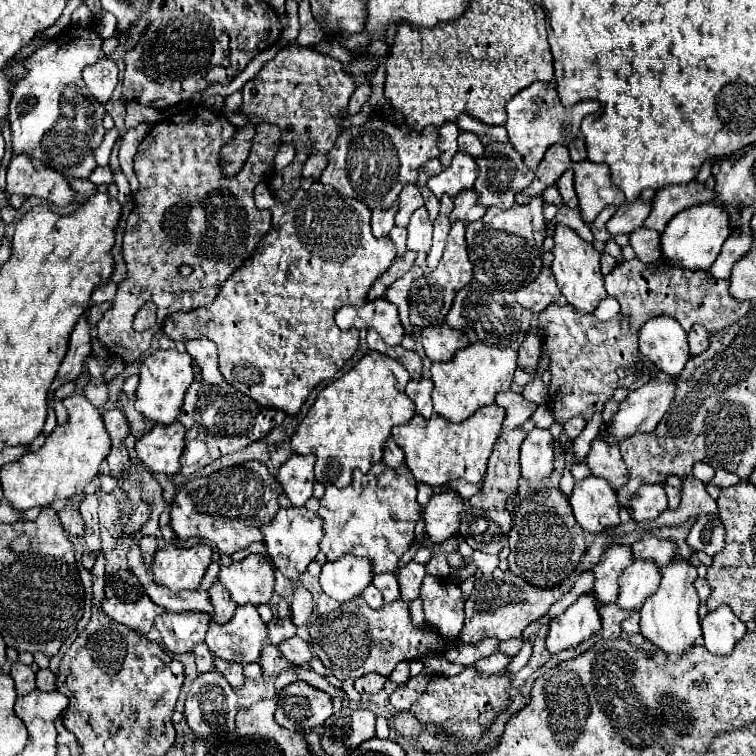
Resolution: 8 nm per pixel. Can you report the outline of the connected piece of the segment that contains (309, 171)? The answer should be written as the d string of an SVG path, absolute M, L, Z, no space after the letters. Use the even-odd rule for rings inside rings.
M310 156L306 162L304 162L304 168L302 168L302 176L304 178L316 178L318 180L318 176L324 172L322 168L326 166L326 158L324 156L320 156L322 160L316 160L316 156ZM318 168L318 170L316 170Z

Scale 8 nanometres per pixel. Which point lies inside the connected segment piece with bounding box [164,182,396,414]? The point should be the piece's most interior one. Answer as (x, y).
(273, 322)

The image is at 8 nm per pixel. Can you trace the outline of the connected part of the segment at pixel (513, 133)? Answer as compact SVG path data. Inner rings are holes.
M534 82L532 86L520 90L508 104L506 104L506 112L508 112L508 120L506 120L506 130L510 136L512 146L518 150L518 154L522 154L524 164L530 170L536 170L536 166L540 164L544 152L554 146L554 144L564 144L568 146L574 138L580 136L580 122L584 116L594 114L600 110L600 104L596 100L584 100L578 102L574 106L562 106L558 100L558 92L552 84L544 84L544 82Z

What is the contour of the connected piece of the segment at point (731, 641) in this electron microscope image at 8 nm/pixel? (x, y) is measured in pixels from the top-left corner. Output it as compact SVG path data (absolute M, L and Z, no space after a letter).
M720 606L702 620L704 646L712 654L730 654L734 644L746 634L746 626L728 606Z

